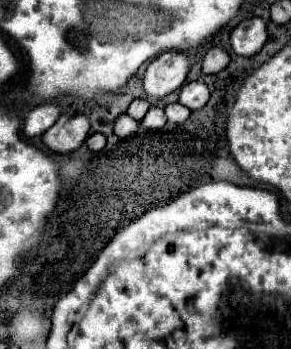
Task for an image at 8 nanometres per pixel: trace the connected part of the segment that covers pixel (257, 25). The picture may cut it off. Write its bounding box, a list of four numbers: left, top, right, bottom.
[231,16,267,56]

